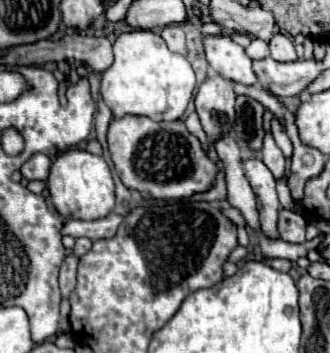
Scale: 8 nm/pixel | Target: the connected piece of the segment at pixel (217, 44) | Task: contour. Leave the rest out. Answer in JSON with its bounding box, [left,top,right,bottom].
[205,36,257,86]

